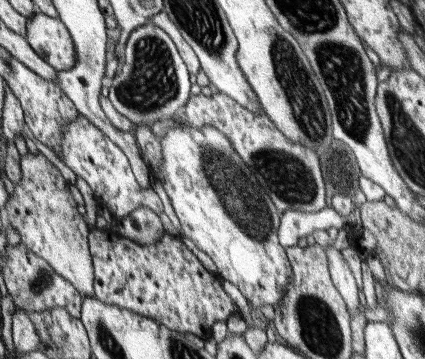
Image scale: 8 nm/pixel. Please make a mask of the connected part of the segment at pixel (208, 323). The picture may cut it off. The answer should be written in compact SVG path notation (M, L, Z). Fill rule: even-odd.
M94 229L90 233L90 245L94 253L94 297L102 303L112 303L134 313L152 317L172 331L190 335L202 343L210 339L212 325L226 321L238 307L226 297L220 287L220 277L208 273L198 259L166 231L152 245L132 243L132 239L120 237L108 229Z

